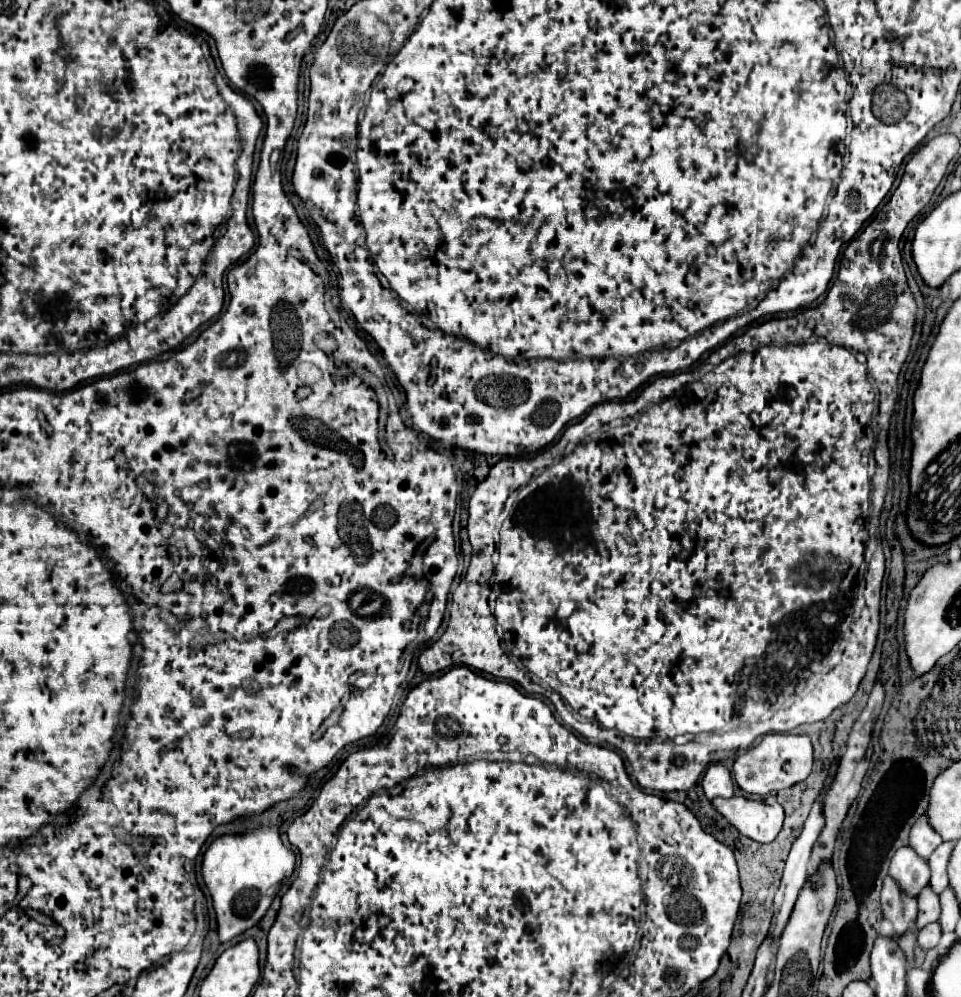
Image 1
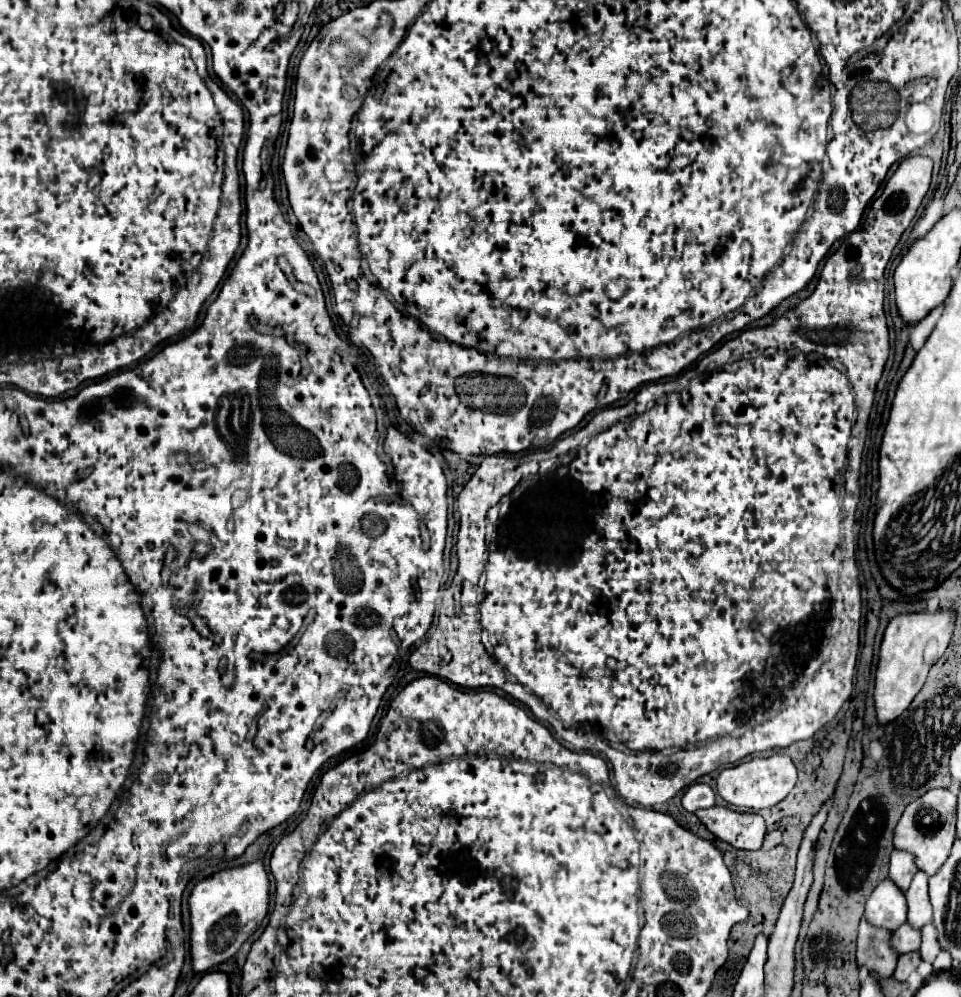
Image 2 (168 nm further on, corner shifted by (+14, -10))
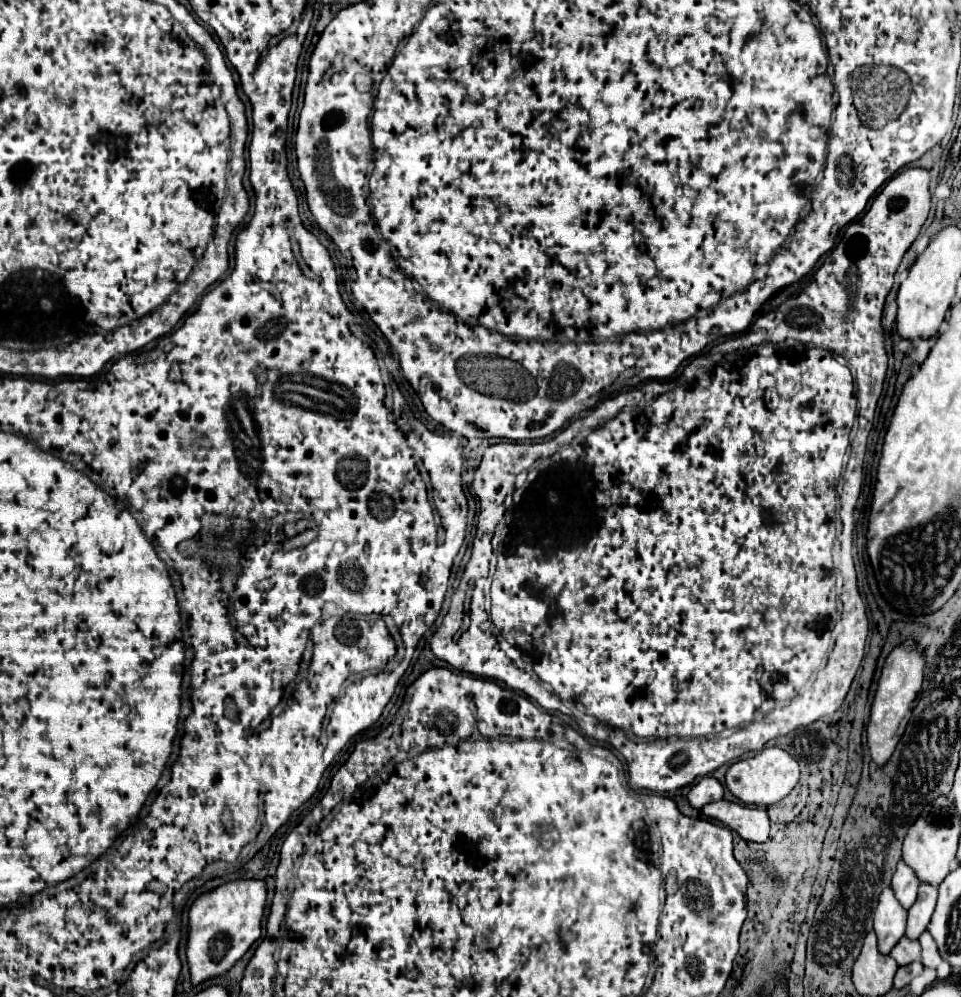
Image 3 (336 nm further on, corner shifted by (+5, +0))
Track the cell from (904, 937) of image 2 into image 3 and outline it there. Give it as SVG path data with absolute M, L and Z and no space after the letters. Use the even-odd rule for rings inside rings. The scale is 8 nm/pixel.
M903 935L889 955L897 961L897 965L909 965L921 957L921 945L917 939L905 939Z

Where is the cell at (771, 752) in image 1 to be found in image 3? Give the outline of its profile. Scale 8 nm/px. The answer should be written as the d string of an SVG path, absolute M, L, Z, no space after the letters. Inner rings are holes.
M767 747L753 757L739 759L727 769L727 777L725 777L727 789L737 799L741 799L743 803L751 803L751 805L777 803L783 797L787 797L797 783L799 783L799 763L793 755L789 755L787 751L779 747Z

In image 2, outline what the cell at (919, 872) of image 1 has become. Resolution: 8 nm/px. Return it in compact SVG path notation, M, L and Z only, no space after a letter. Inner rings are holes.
M890 879L882 881L870 895L864 911L864 919L878 929L896 931L906 923L906 897L892 885Z

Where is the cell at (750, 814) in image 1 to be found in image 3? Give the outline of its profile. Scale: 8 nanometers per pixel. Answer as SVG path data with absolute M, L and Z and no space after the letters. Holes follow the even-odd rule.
M713 801L701 809L707 817L721 821L729 829L737 831L745 841L763 843L769 837L769 815L761 807L741 805L733 801Z

